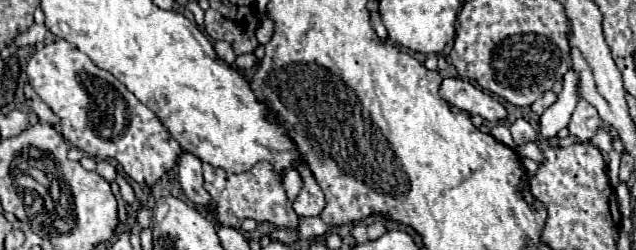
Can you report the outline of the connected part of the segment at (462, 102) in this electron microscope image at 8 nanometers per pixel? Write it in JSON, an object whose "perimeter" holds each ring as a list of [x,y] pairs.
{"perimeter":[[[453,77],[443,79],[441,95],[449,105],[453,105],[461,111],[467,111],[469,115],[481,115],[485,121],[489,121],[493,125],[507,117],[507,111],[501,101],[497,101],[489,93],[477,89],[475,85],[471,85],[465,79],[453,79]]]}

